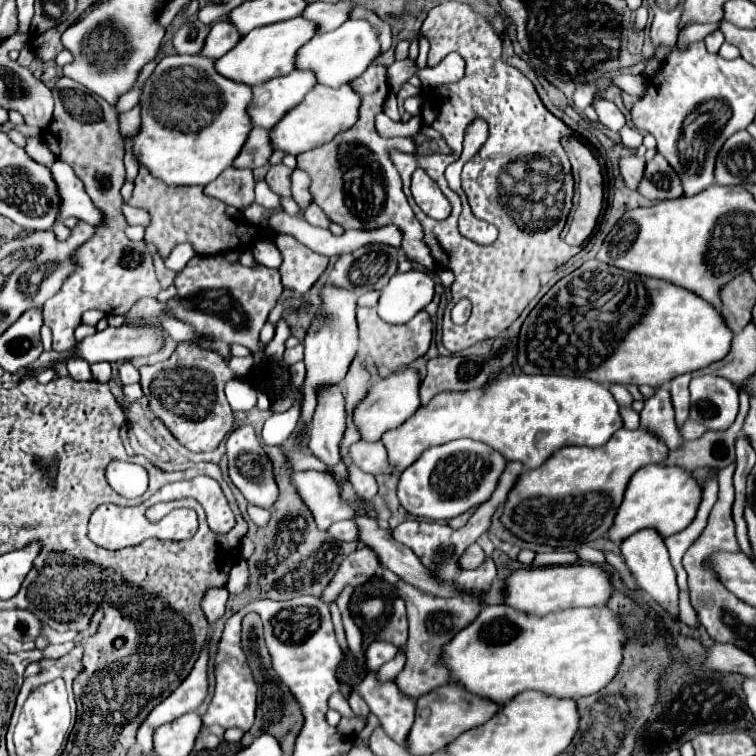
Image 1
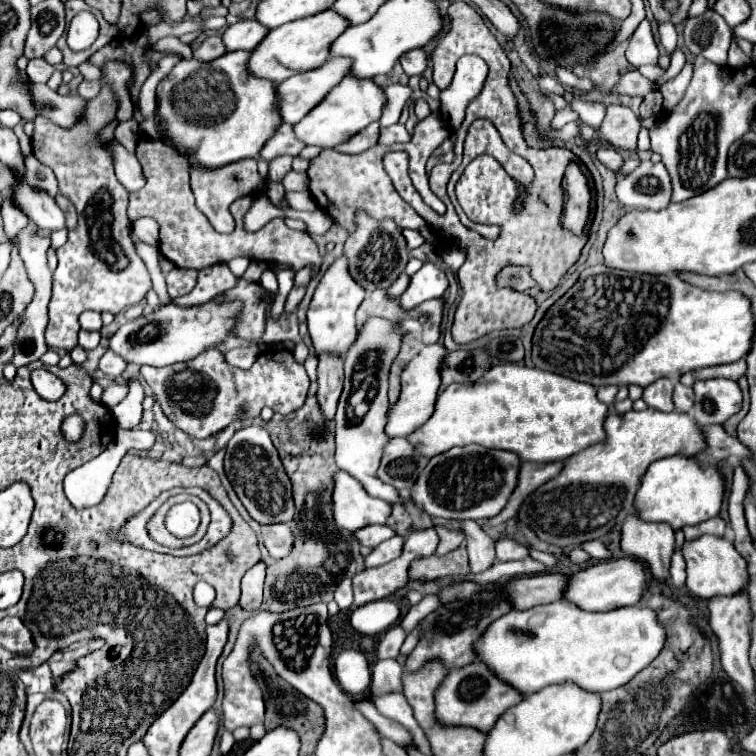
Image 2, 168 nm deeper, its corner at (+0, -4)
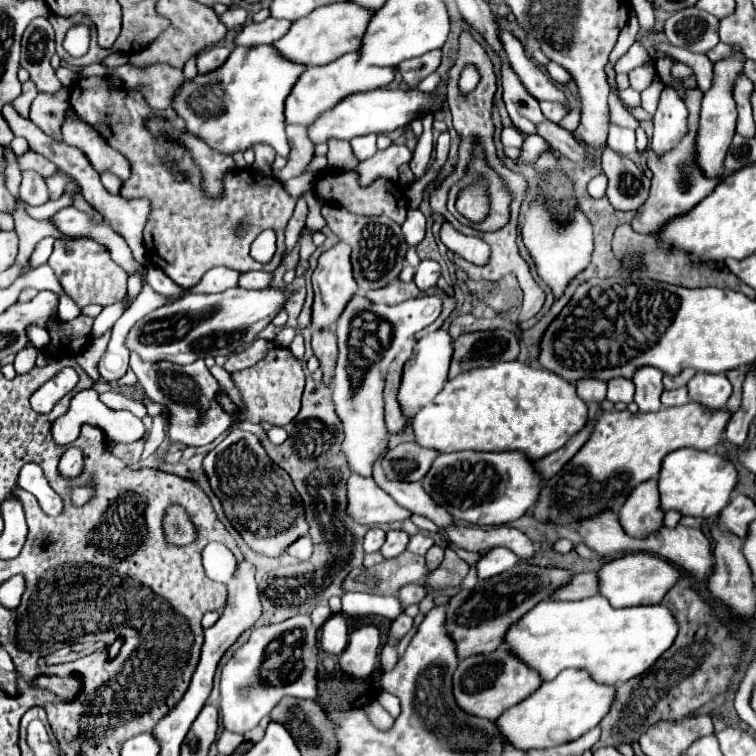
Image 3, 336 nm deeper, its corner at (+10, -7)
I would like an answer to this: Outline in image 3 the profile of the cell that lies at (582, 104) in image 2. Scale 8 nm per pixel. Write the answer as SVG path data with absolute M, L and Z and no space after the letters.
M540 102L540 110L542 110L542 114L548 118L548 120L552 120L552 122L560 122L568 112L566 112L566 108L562 106L562 104L558 104L558 102Z

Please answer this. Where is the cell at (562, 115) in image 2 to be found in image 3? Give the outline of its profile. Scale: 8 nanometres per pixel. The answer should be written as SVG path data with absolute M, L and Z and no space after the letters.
M528 134L524 138L524 144L522 144L522 154L516 158L518 164L530 164L534 162L544 150L546 150L546 140L542 140L542 136L534 136L534 134Z

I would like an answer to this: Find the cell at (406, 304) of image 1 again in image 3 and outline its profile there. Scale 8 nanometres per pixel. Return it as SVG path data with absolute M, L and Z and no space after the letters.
M422 260L416 270L414 282L420 290L428 290L428 288L436 286L438 276L440 276L440 264L436 260Z

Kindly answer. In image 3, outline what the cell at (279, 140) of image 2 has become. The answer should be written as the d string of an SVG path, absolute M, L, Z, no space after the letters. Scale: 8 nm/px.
M286 126L286 134L290 140L290 160L281 170L275 171L275 178L284 183L288 179L306 172L310 160L314 158L314 142L308 138L308 130L304 126Z

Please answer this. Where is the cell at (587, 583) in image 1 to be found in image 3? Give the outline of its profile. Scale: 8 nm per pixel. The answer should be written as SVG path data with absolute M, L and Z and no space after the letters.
M636 552L616 558L602 566L598 578L602 582L600 594L610 600L612 606L640 606L640 604L658 604L664 600L666 592L680 580L682 570L670 562L664 562L660 556L650 552Z

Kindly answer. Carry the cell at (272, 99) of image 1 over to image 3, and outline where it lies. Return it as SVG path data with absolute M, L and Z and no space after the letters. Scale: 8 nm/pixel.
M344 54L338 60L326 64L326 66L310 66L296 86L292 88L288 100L286 100L286 122L288 124L302 124L310 126L318 116L322 116L328 108L334 108L338 102L342 102L350 94L376 90L382 86L388 86L394 80L396 68L380 68L380 66L366 66L358 62L360 54Z

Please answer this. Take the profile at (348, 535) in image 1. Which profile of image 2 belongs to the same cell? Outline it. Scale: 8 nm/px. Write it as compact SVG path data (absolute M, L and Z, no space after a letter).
M368 525L366 529L358 529L358 531L354 531L352 535L354 535L354 539L356 539L360 545L374 549L374 547L380 545L382 541L394 537L396 533L394 533L388 525Z

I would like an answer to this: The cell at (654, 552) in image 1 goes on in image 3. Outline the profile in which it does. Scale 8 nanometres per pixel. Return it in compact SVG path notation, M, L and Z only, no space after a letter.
M646 480L630 492L620 510L620 522L630 536L648 536L662 524L664 512L658 508L658 480Z

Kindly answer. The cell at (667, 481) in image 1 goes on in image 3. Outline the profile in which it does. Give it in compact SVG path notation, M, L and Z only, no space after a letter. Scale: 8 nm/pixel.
M682 448L678 452L670 452L664 458L662 470L658 474L658 488L662 498L664 510L680 510L684 516L694 518L710 518L718 516L720 510L730 502L730 492L738 484L738 470L736 466L716 454L716 452L704 452L694 448Z

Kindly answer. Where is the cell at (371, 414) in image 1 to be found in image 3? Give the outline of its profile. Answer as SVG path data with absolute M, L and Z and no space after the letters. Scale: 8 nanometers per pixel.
M436 330L426 334L422 340L418 340L412 358L404 366L404 376L402 376L402 386L398 392L398 402L402 404L402 412L406 416L416 416L434 396L444 388L446 378L448 378L448 368L450 368L450 356L452 356L452 338L448 330Z

